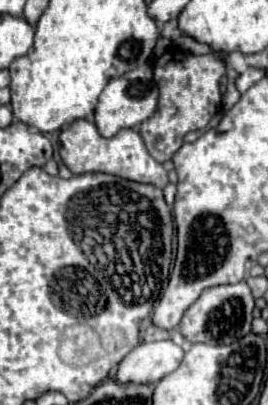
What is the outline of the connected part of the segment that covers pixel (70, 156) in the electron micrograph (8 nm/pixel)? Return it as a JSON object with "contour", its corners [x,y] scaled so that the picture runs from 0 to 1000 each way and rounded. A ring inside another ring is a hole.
{"contour":[[[295,294],[295,299],[235,314],[220,348],[228,348],[220,383],[228,383],[235,402],[265,417],[265,427],[377,422],[377,427],[444,432],[459,442],[489,442],[511,452],[563,452],[601,467],[631,452],[616,412],[556,383],[541,353],[534,353],[534,338],[504,319],[451,319],[429,338],[392,343],[369,333],[354,304]]]}

